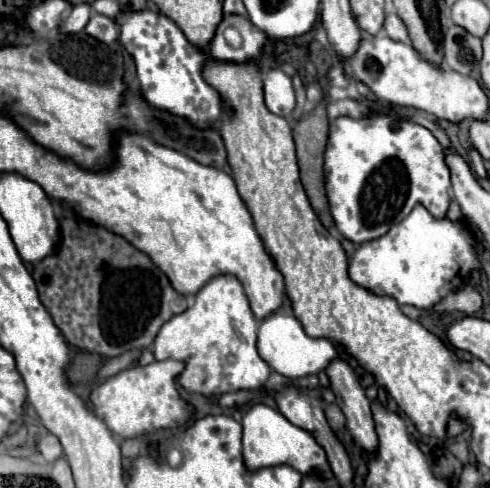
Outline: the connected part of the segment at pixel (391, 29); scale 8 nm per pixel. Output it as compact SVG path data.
M391 12L391 14L385 16L385 32L387 32L389 38L393 38L397 42L407 42L407 44L411 42L409 40L409 32L407 32L403 20L395 12Z

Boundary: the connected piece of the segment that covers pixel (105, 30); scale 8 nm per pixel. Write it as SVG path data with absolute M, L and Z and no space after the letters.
M93 14L85 26L85 32L103 44L111 44L117 40L115 22L103 14Z

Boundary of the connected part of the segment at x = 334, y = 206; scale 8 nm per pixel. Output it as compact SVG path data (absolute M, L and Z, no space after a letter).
M369 114L367 118L337 118L329 126L329 148L325 150L325 186L329 196L331 214L335 220L335 230L339 236L361 244L383 236L391 226L399 224L415 204L423 204L433 216L445 216L449 208L449 168L443 160L443 146L437 138L423 126L415 122L401 122L397 132L393 132L395 118Z

